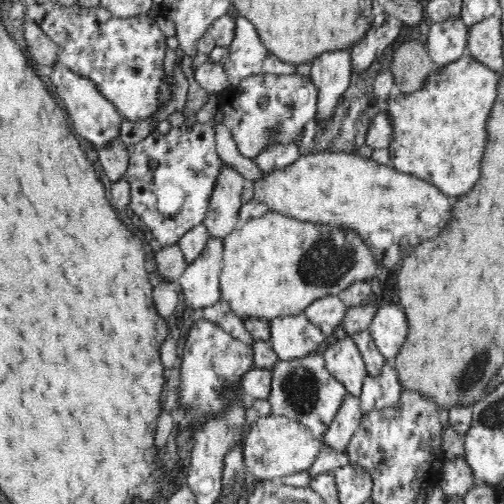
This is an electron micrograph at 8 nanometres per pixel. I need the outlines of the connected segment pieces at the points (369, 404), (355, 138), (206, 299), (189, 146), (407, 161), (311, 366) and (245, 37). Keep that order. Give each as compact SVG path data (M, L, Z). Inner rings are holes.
M387 360L381 368L380 374L372 377L367 375L361 388L360 409L362 416L370 409L381 409L393 406L399 399L400 381L392 360Z
M374 61L367 69L360 70L359 73L351 71L349 87L336 102L336 110L333 110L332 118L326 122L310 120L308 124L297 134L293 140L299 146L302 153L310 151L346 151L357 153L358 148L365 142L365 134L370 126L371 120L377 116L382 107L373 91L374 77L380 73L380 62Z
M209 237L201 254L176 280L184 303L198 313L221 299L220 270L224 266L223 240Z
M212 123L172 127L165 135L157 130L146 140L127 145L126 150L129 160L124 177L130 183L129 206L133 214L144 222L162 247L178 244L185 232L206 218L222 166ZM150 162L156 162L156 168L150 168Z
M466 52L460 60L448 63L428 75L419 89L412 90L409 93L401 92L395 98L390 96L384 108L386 110L386 114L388 114L389 118L392 119L391 141L387 148L390 150L392 166L394 166L398 172L412 174L420 180L424 180L433 186L437 186L437 189L440 190L440 192L443 192L450 198L452 198L452 196L462 196L462 194L466 194L468 190L472 190L472 186L474 186L476 178L480 176L480 146L484 146L484 124L488 122L490 112L492 112L493 102L496 100L497 82L499 81L499 78L500 73L494 72L486 65L476 61L476 59L472 59L470 54Z
M304 355L296 359L278 359L271 371L271 391L267 398L274 416L285 416L306 425L321 439L334 420L344 395L344 383L338 381L326 368L323 355Z
M239 16L235 20L235 38L229 45L229 57L228 60L223 64L226 76L228 77L229 84L231 86L239 85L244 78L248 78L248 75L255 74L277 74L287 75L296 73L296 65L288 61L282 61L271 54L265 47L263 40L260 39L258 31L252 21L244 16Z

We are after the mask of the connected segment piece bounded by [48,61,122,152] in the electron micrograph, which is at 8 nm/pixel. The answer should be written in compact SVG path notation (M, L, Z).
M60 61L51 68L48 78L54 84L54 92L62 100L66 114L72 120L72 126L74 126L72 131L74 133L77 132L78 136L82 136L94 144L97 152L111 140L118 139L122 117L115 106L100 93L92 79L74 73Z

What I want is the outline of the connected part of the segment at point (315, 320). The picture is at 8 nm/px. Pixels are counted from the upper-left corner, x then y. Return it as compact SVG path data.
M330 295L315 300L303 312L314 326L317 326L326 336L330 336L334 328L338 328L341 324L346 309L347 306L339 296Z

